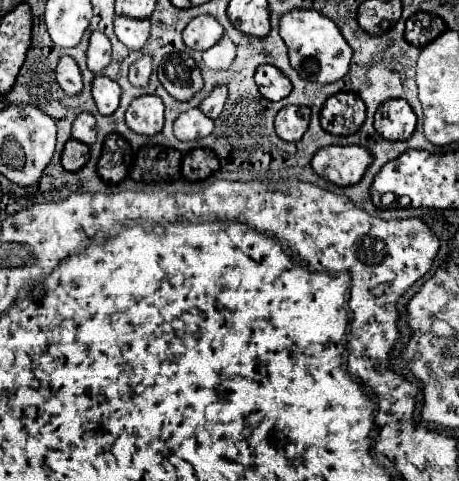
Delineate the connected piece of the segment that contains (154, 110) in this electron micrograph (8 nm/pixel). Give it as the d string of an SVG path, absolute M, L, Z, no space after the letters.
M151 94L139 96L127 108L125 120L137 134L157 134L163 128L163 102Z

